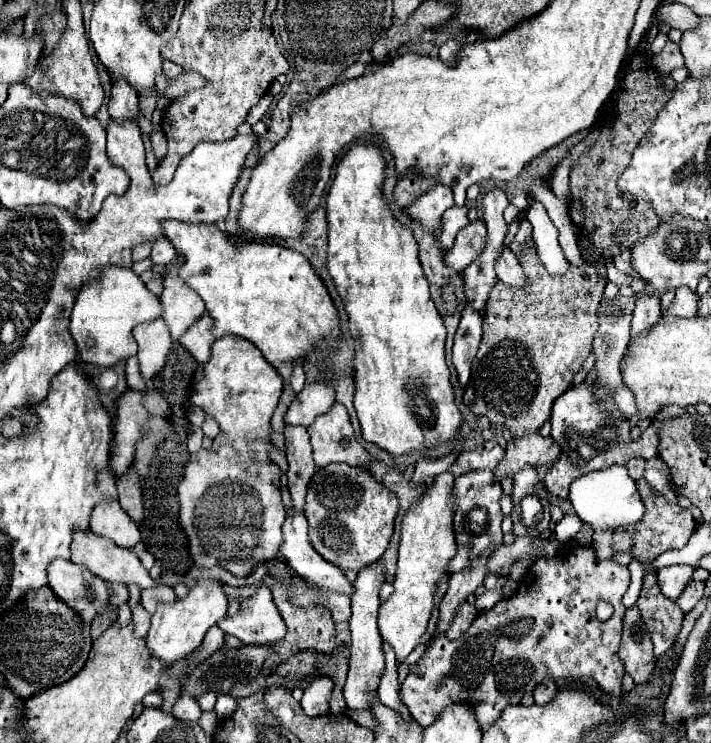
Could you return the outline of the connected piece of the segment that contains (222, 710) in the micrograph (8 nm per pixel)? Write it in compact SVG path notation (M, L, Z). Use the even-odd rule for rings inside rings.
M221 694L217 697L215 712L219 719L224 719L232 715L236 709L236 699L230 695Z

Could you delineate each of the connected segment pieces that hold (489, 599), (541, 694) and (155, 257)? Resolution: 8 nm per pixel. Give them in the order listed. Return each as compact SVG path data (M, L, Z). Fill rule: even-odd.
M502 589L489 590L477 597L475 607L478 612L484 612L491 609L502 598Z
M545 679L543 683L539 683L533 691L533 697L535 697L535 703L537 705L545 705L551 701L551 697L557 693L557 687L555 687L555 681L553 679Z
M159 237L155 243L153 243L153 251L151 251L151 261L153 265L169 265L173 263L175 259L175 249L173 245L165 239L165 237Z

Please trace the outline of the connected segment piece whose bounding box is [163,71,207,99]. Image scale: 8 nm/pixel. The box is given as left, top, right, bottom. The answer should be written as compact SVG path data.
M183 71L179 77L171 79L171 83L165 87L163 91L163 97L167 99L175 99L191 89L197 89L197 87L203 87L207 81L197 73L197 71Z

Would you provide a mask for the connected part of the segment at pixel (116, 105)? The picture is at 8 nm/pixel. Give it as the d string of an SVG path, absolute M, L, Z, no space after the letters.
M125 79L113 81L111 99L109 99L109 115L117 121L123 121L123 119L135 119L135 113L137 113L135 89Z

